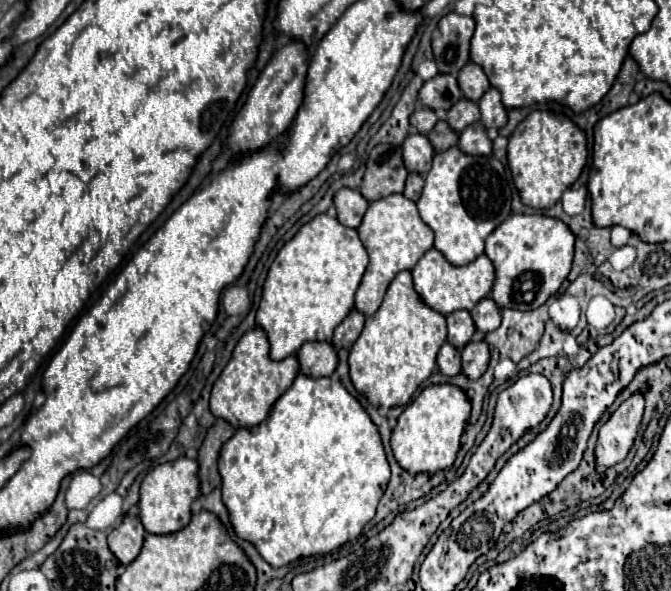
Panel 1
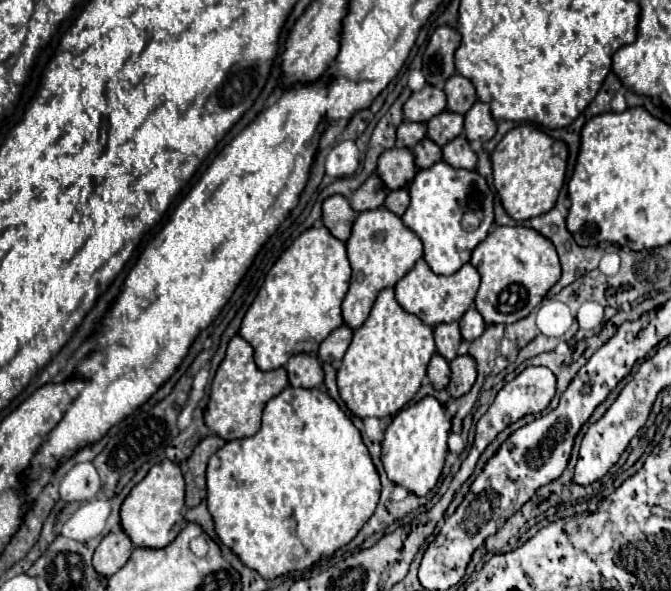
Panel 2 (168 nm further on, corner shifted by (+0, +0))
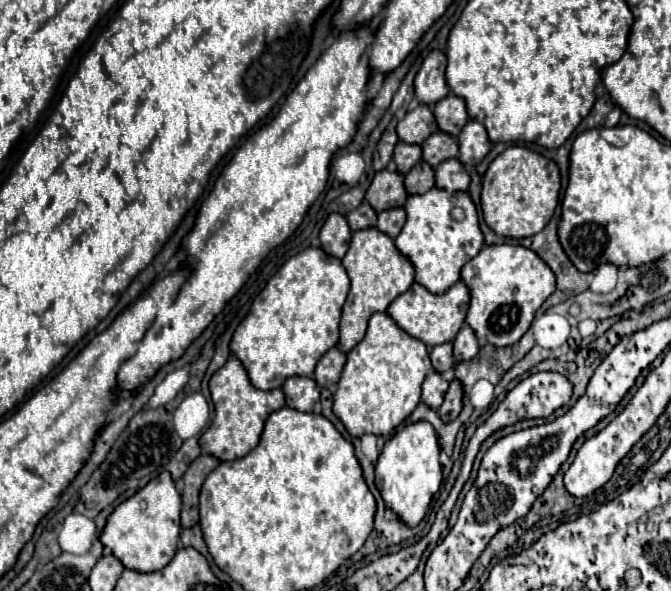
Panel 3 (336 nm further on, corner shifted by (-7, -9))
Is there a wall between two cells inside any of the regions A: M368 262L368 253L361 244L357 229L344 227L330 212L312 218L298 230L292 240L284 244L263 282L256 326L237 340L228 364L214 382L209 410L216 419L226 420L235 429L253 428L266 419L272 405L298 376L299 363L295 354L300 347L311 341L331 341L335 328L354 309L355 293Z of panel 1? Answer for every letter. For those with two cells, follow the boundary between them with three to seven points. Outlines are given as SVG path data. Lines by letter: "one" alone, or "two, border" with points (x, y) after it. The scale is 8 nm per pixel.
A: two, border (255, 327), (259, 327), (267, 337), (268, 355), (272, 359), (294, 355)

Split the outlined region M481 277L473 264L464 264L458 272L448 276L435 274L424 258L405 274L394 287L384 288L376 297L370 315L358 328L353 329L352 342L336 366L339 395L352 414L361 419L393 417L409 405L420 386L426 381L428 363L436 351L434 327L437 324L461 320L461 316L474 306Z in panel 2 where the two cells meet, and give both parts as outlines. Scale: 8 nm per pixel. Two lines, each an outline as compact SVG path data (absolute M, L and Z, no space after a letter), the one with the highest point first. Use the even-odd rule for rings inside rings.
M424 258L416 264L394 285L396 300L400 306L418 316L422 322L436 327L437 324L461 320L461 316L474 306L477 289L480 288L481 277L473 264L464 264L458 272L448 276L435 274Z
M394 287L384 288L376 297L370 315L358 328L353 329L352 342L336 366L339 395L352 414L361 419L393 417L409 405L420 386L426 381L428 363L436 351L434 327L422 322L418 316L406 312L396 300Z

